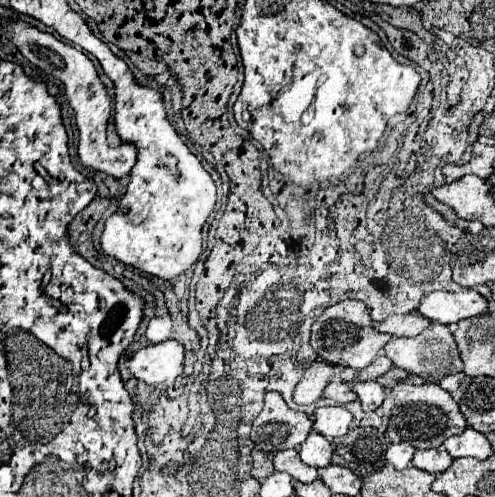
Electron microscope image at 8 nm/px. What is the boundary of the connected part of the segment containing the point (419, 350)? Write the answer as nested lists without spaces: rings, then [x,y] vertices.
[[[431,324],[419,336],[393,338],[385,346],[385,356],[389,356],[397,368],[403,368],[411,374],[417,374],[417,376],[425,378],[427,382],[439,382],[447,374],[455,374],[455,372],[463,370],[463,360],[461,360],[461,354],[455,346],[457,346],[455,336],[447,324]]]

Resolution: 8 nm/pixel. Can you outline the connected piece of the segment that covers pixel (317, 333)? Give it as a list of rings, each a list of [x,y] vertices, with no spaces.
[[[343,300],[329,306],[311,326],[311,346],[323,360],[357,370],[369,366],[391,338],[391,334],[381,334],[375,330],[367,306],[359,300]]]

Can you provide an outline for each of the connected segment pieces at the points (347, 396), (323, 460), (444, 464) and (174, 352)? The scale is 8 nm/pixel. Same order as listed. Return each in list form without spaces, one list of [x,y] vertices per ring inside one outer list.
[[[333,380],[333,382],[329,382],[329,386],[325,388],[323,396],[325,396],[325,398],[331,398],[331,400],[335,400],[335,402],[339,402],[339,404],[347,404],[347,402],[357,400],[357,394],[353,392],[351,384],[347,384],[347,382],[343,382],[343,380]]]
[[[315,430],[309,434],[309,438],[299,448],[301,460],[305,460],[309,466],[315,466],[315,468],[329,466],[333,452],[335,452],[333,444],[323,434],[319,434]]]
[[[437,448],[417,450],[415,458],[413,458],[415,468],[421,468],[421,470],[433,472],[433,474],[439,474],[439,472],[447,470],[451,464],[453,464],[453,458],[449,456],[449,452],[447,450],[437,450]]]
[[[165,340],[137,350],[127,360],[127,368],[137,380],[147,384],[173,384],[175,378],[179,378],[183,372],[183,360],[183,344],[177,340]]]

